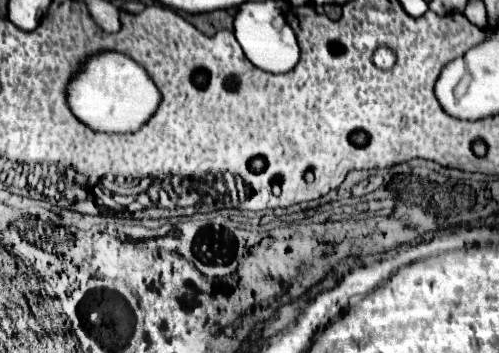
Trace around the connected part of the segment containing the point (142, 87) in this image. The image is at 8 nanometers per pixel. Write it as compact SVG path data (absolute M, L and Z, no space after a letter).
M100 51L86 59L86 65L72 75L66 85L66 103L72 115L100 133L136 133L158 111L162 93L154 85L148 71L118 51Z

